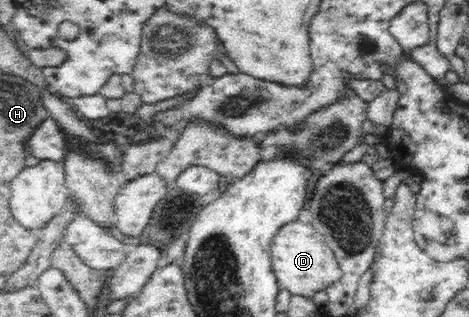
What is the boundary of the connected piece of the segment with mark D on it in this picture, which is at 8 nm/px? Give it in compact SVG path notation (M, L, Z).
M298 219L285 224L275 234L270 253L273 273L277 277L279 288L289 291L292 295L313 297L315 292L324 290L326 286L335 283L343 276L333 249L325 238L312 224L304 224Z

